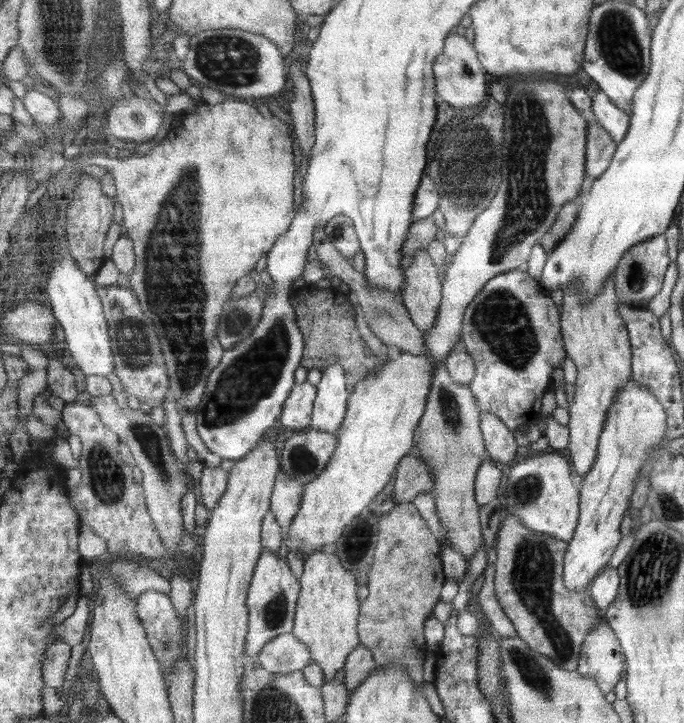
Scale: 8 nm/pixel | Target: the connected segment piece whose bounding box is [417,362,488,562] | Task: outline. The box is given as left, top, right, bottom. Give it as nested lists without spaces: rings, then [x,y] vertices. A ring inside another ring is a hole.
[[[444,362],[435,370],[432,385],[425,414],[418,426],[420,441],[417,446],[436,481],[432,495],[439,522],[449,541],[471,562],[473,555],[485,546],[479,522],[480,504],[476,499],[477,472],[488,456],[481,428],[483,412],[470,388],[456,383],[449,376]]]

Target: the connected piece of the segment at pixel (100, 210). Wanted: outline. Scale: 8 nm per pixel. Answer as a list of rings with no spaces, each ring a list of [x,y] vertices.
[[[86,173],[80,176],[74,198],[68,202],[66,230],[70,254],[81,265],[83,272],[92,279],[97,276],[107,259],[103,252],[103,244],[107,238],[107,230],[111,226],[111,218],[115,214],[115,200],[117,200],[116,197],[109,197],[103,192],[99,179]]]

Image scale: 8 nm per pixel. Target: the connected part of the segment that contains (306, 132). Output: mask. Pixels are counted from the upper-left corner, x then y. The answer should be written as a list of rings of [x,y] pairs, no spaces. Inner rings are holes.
[[[295,62],[291,68],[291,78],[295,80],[297,98],[291,102],[290,119],[293,120],[293,131],[302,156],[308,160],[316,143],[315,121],[316,106],[309,77],[301,72],[303,63]]]

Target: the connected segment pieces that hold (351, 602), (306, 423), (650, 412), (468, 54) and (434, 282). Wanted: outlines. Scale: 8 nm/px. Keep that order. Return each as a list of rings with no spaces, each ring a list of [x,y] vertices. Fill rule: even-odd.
[[[329,549],[320,550],[305,560],[304,573],[299,578],[302,590],[296,609],[294,631],[311,651],[314,662],[321,665],[325,680],[336,678],[346,665],[349,655],[360,645],[358,620],[360,603],[357,598],[357,580],[353,568],[339,560],[337,554],[329,554]]]
[[[308,381],[295,385],[290,399],[283,405],[280,422],[295,432],[311,428],[316,399],[318,399],[317,387]]]
[[[632,378],[626,383],[606,412],[594,466],[580,479],[578,527],[574,528],[573,538],[568,540],[563,555],[563,584],[572,591],[588,588],[597,570],[610,560],[621,539],[619,524],[630,504],[635,477],[645,466],[648,452],[664,438],[665,411],[661,404]]]
[[[460,30],[447,37],[444,53],[435,61],[434,73],[438,94],[456,109],[475,108],[488,99],[491,77],[483,68],[474,45],[469,43],[469,39]]]
[[[420,248],[414,256],[413,264],[404,271],[406,272],[404,303],[414,324],[423,333],[427,333],[427,330],[433,329],[437,323],[443,300],[443,282],[427,248]]]

